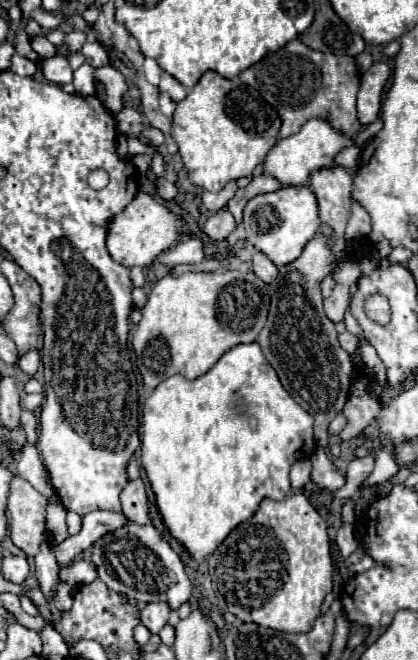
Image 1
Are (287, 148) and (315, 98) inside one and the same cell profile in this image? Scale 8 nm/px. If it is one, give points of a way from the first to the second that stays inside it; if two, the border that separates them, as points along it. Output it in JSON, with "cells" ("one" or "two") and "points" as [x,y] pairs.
{"cells":"two","points":[[279,138],[295,135],[308,119],[322,118],[329,121],[336,129],[340,129],[348,137],[354,139]]}

